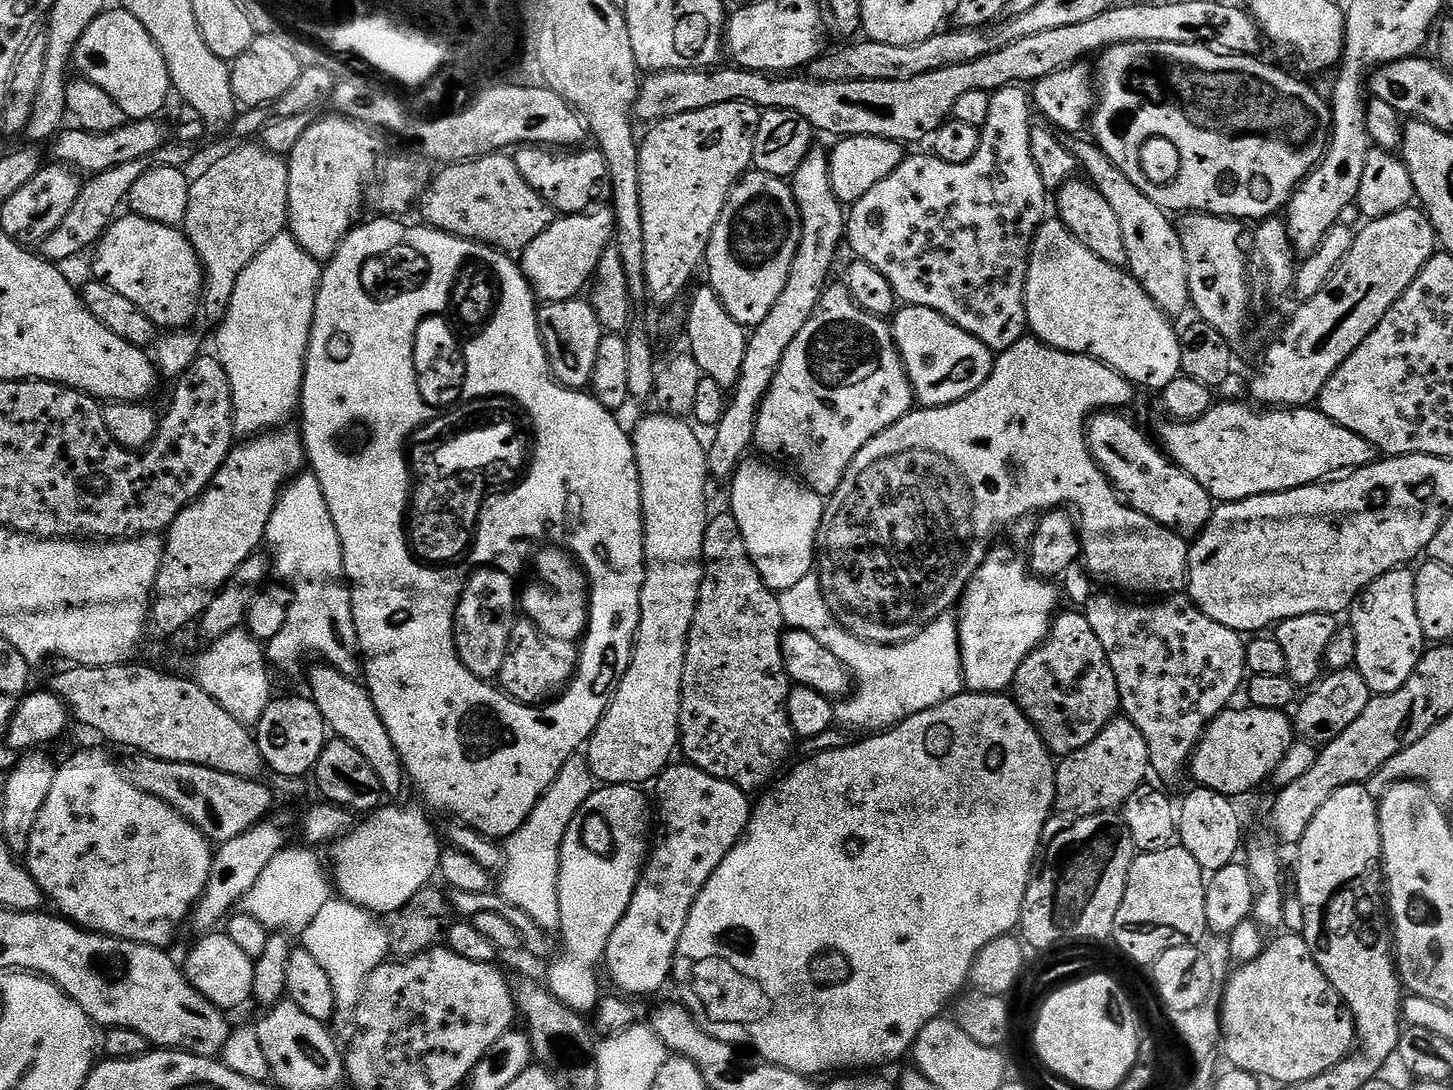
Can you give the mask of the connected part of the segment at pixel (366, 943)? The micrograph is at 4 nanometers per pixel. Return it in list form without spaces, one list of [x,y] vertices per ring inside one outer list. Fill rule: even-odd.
[[[334,898],[322,906],[322,911],[314,917],[314,922],[306,926],[302,933],[302,946],[318,961],[318,966],[330,974],[336,1007],[341,1013],[351,1014],[362,998],[362,985],[377,966],[385,963],[389,955],[388,929],[379,924],[377,917],[343,898]]]

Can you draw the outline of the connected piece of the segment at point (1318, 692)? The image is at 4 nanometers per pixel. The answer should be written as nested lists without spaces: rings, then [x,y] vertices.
[[[1355,668],[1328,672],[1305,695],[1308,697],[1305,700],[1303,697],[1295,705],[1295,735],[1301,741],[1308,741],[1315,746],[1330,743],[1334,738],[1338,738],[1338,734],[1342,734],[1342,730],[1347,730],[1361,716],[1362,710],[1366,710],[1366,706],[1372,701],[1373,695],[1374,693],[1366,686],[1366,678],[1362,678],[1362,674],[1357,672]]]

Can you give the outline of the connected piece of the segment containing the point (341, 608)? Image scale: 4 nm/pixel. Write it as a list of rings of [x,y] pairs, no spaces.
[[[300,474],[281,491],[274,510],[270,514],[267,547],[276,548],[274,556],[274,572],[292,591],[292,604],[288,608],[288,617],[277,636],[267,645],[266,655],[273,665],[280,668],[292,668],[299,662],[300,656],[308,656],[313,652],[321,656],[325,665],[337,668],[343,676],[355,677],[362,668],[362,657],[356,643],[356,627],[352,617],[352,593],[344,575],[344,555],[338,538],[338,530],[334,526],[334,518],[330,518],[330,510],[326,506],[326,498],[322,494],[322,486],[314,474]]]

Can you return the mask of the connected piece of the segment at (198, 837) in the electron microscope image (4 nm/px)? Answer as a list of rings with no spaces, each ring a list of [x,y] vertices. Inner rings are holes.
[[[84,748],[81,752],[76,752],[65,764],[61,763],[56,770],[54,786],[50,786],[50,794],[46,794],[46,802],[42,802],[42,810],[38,814],[38,822],[34,822],[34,834],[30,834],[28,851],[26,853],[26,867],[34,882],[49,901],[57,904],[59,915],[69,919],[74,924],[89,932],[103,932],[105,936],[116,936],[120,940],[129,940],[139,944],[149,944],[155,948],[167,949],[168,943],[176,936],[176,931],[180,928],[180,923],[187,921],[192,915],[192,910],[200,900],[200,895],[204,893],[206,882],[210,878],[212,869],[212,857],[214,855],[213,845],[208,837],[197,830],[178,810],[174,810],[162,798],[154,798],[154,794],[146,794],[138,790],[128,780],[127,775],[118,765],[112,761],[112,756],[108,752],[103,752],[100,748]]]

